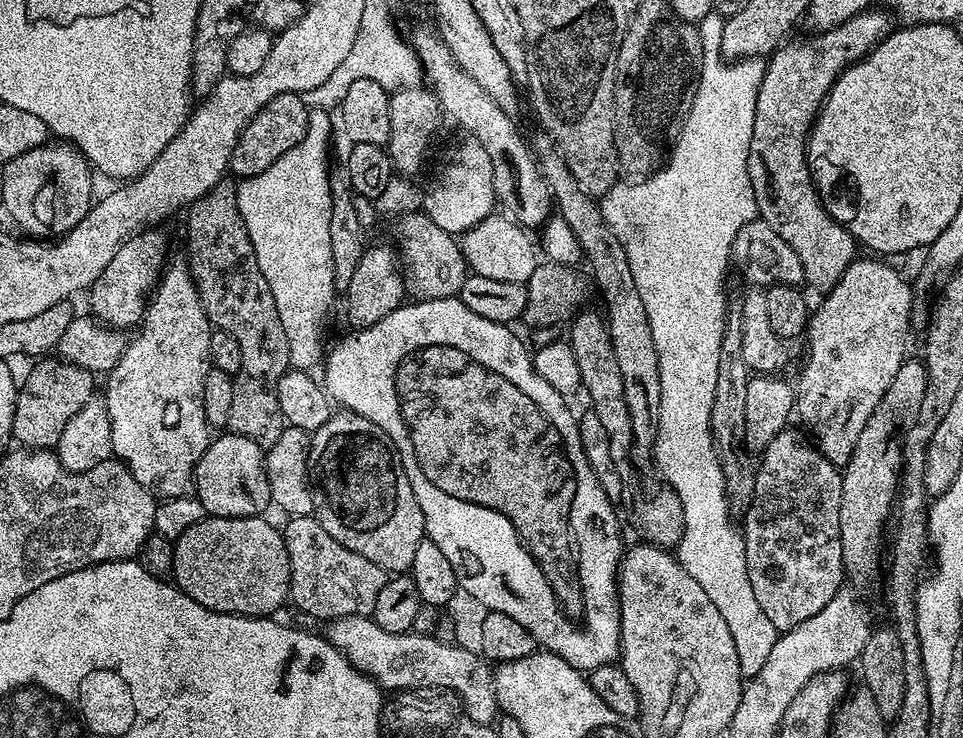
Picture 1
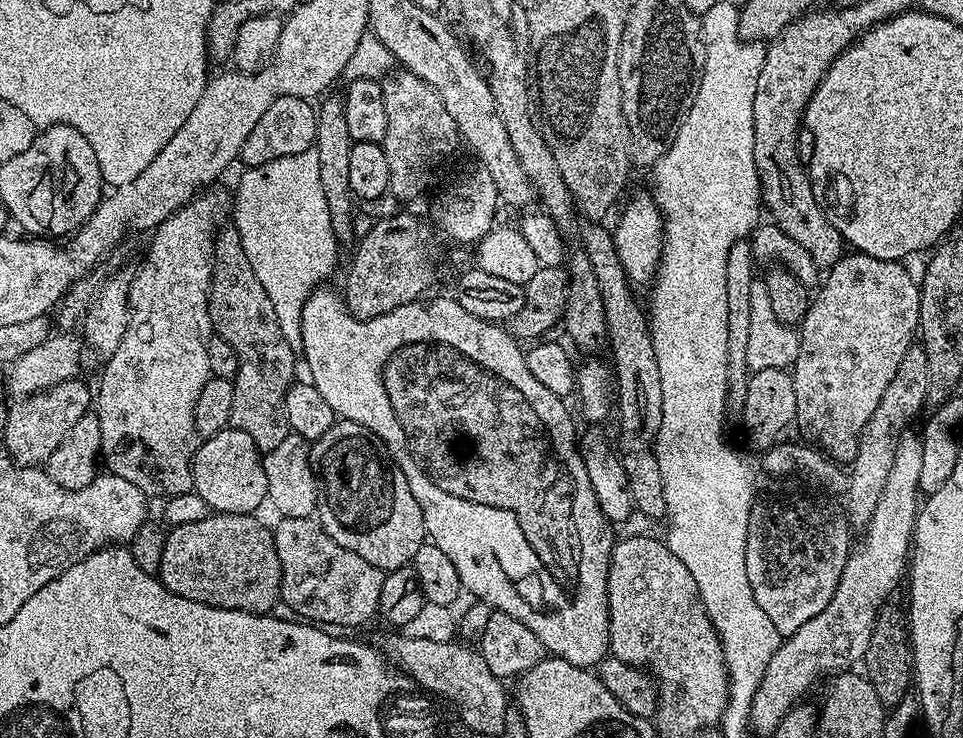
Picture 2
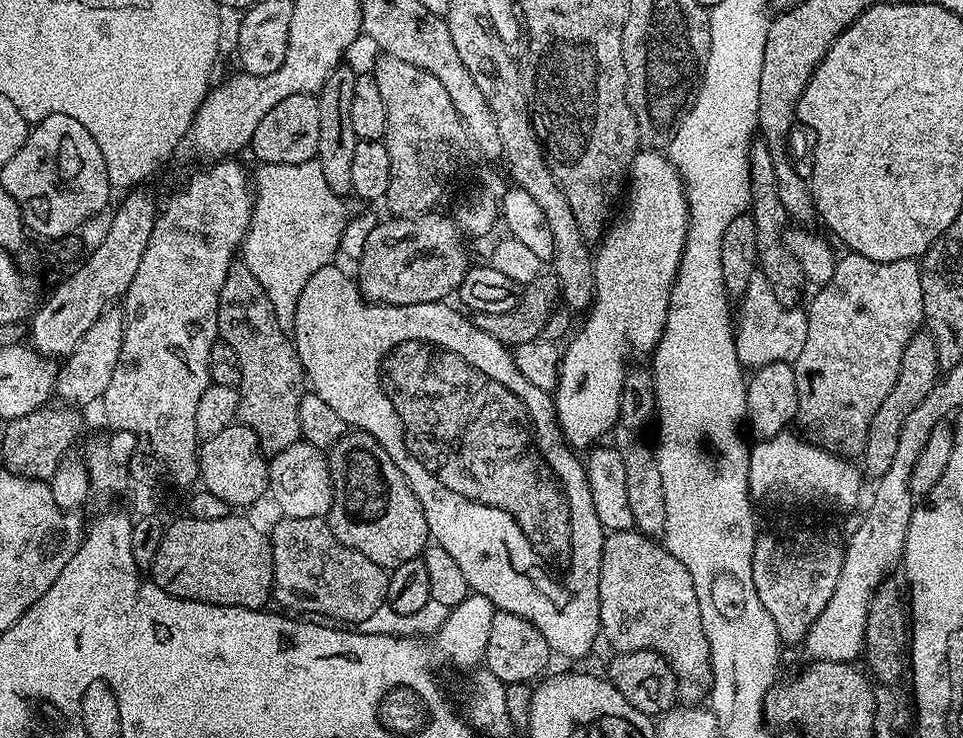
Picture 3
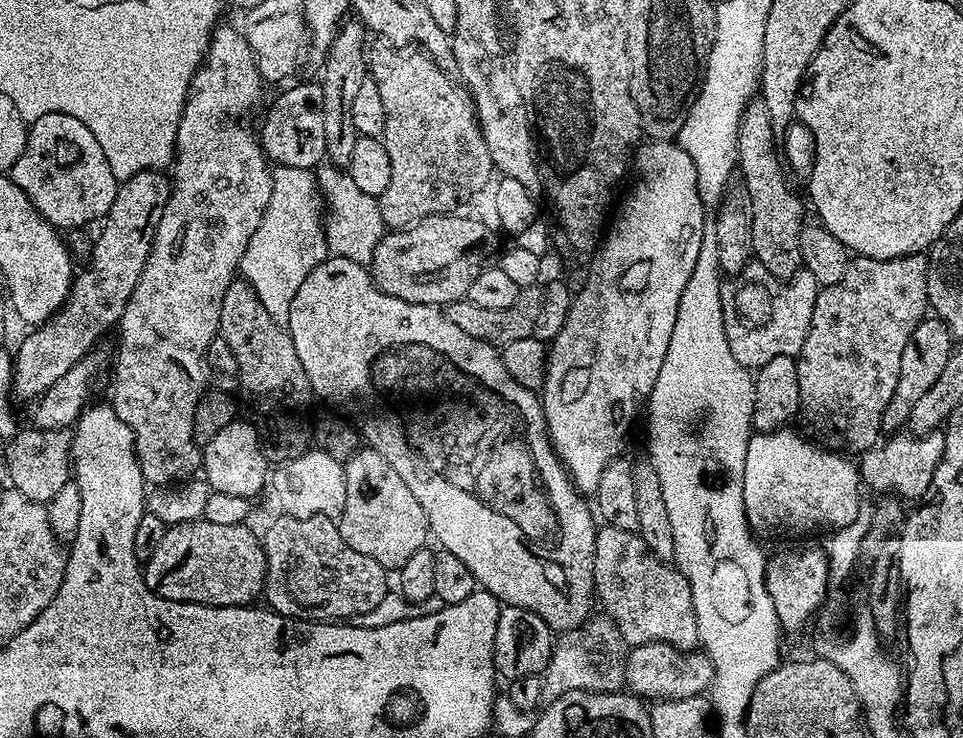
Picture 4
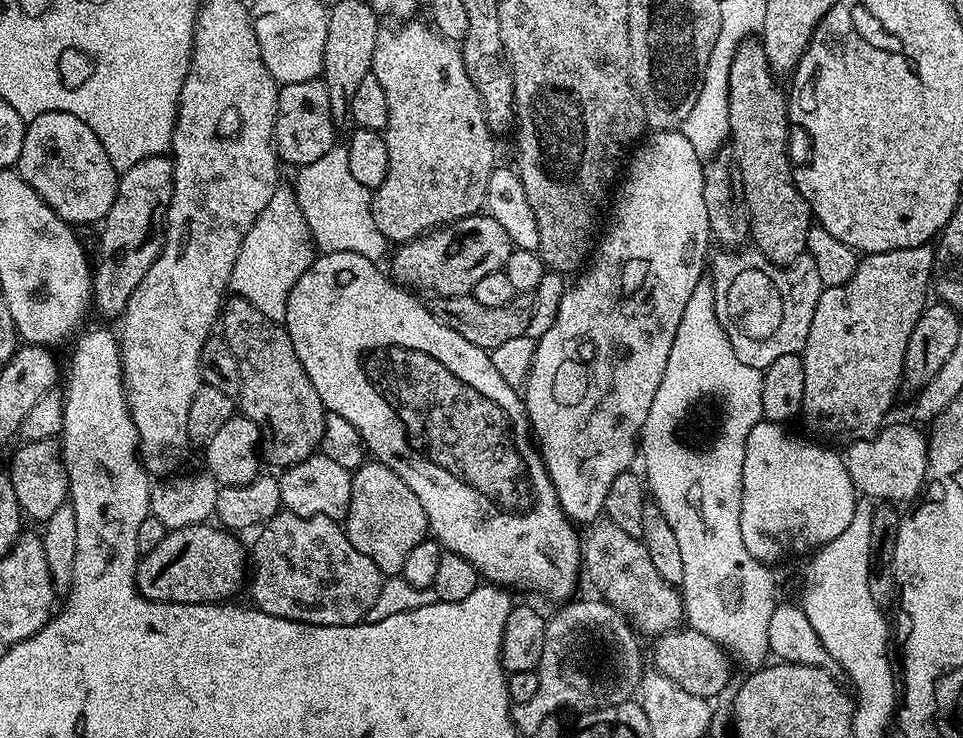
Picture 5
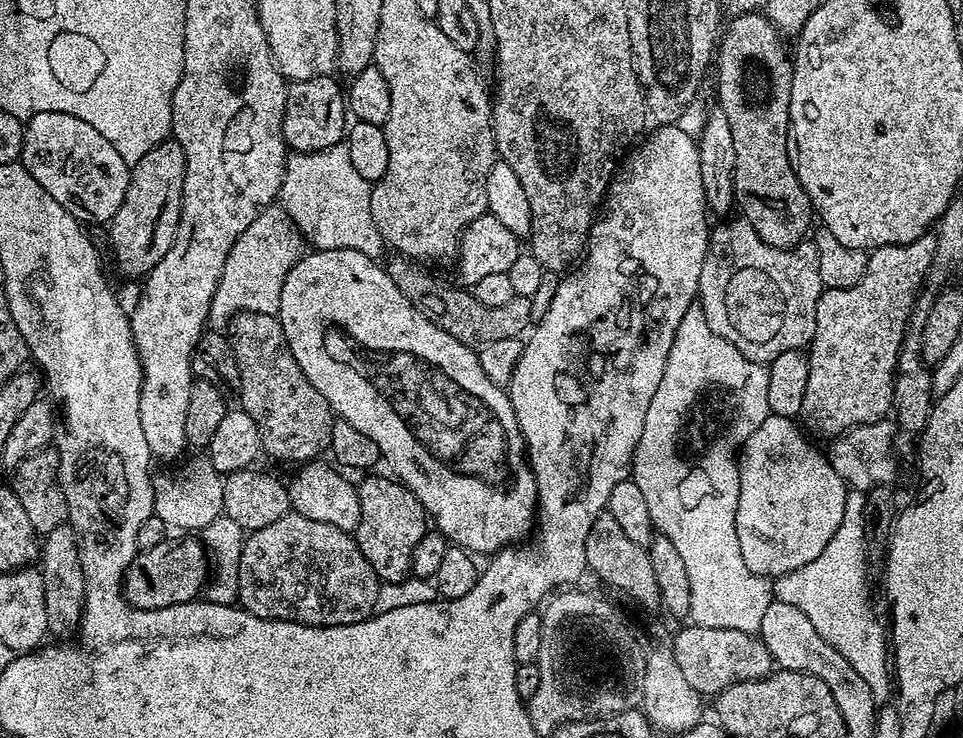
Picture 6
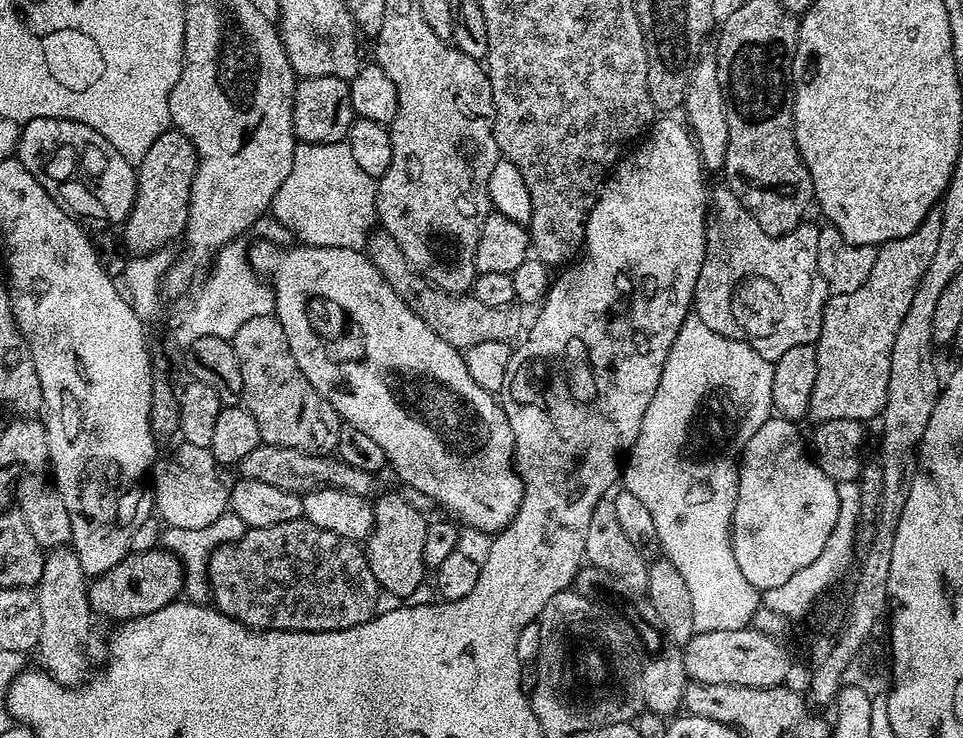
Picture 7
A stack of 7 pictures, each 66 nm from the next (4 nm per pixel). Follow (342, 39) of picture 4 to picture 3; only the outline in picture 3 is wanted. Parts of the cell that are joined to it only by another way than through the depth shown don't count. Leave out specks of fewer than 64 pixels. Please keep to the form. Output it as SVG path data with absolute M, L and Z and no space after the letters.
M341 64L331 72L330 77L326 78L326 82L323 83L316 96L319 102L319 136L316 157L319 165L322 166L326 184L336 196L341 198L347 197L352 192L354 153L358 138L354 125L351 123L351 98L354 95L356 78L355 70L348 68L346 64Z

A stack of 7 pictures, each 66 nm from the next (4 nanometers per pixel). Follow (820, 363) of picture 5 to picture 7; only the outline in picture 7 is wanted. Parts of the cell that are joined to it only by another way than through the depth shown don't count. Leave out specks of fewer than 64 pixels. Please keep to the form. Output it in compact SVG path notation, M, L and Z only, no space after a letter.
M933 210L920 223L918 230L914 230L914 234L876 248L874 270L870 270L870 278L866 278L858 290L829 295L822 314L822 330L815 343L818 378L814 378L814 390L810 393L808 407L808 416L814 418L813 421L869 422L883 413L886 390L890 386L890 354L894 350L894 334L898 334L898 326L902 326L902 318L906 318L906 310L910 310L910 302L914 302L914 290L918 290L918 282L922 282L922 274L926 274L930 266L934 250L938 250L938 238L942 238L942 214L939 210Z

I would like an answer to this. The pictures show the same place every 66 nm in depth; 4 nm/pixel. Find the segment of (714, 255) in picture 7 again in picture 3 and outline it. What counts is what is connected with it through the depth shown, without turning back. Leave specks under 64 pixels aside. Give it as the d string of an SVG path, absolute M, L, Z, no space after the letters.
M763 274L750 278L743 296L739 297L740 312L734 316L734 339L740 367L755 370L762 366L770 366L774 362L792 364L802 354L802 346L806 343L806 326L808 314L803 307L787 308L774 298L774 290L770 290L770 282L766 282Z

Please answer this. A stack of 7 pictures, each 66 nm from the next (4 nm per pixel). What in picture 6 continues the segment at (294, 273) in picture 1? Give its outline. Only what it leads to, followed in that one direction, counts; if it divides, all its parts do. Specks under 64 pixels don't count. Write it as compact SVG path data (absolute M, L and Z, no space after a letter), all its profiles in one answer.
M280 206L264 208L262 214L258 214L258 218L250 222L246 230L242 230L238 242L234 242L226 258L218 290L214 290L214 298L210 302L207 323L213 329L223 329L237 312L279 317L282 286L286 282L286 274L290 274L292 267L300 261L300 244L301 233L284 209Z

